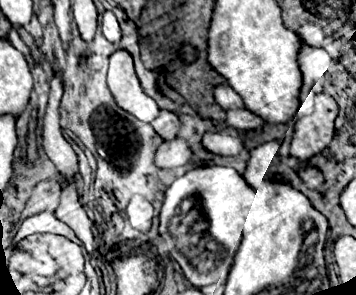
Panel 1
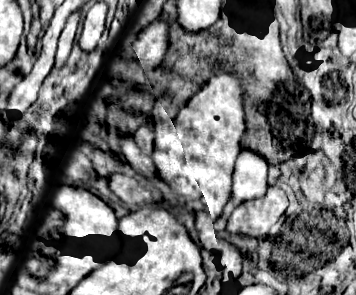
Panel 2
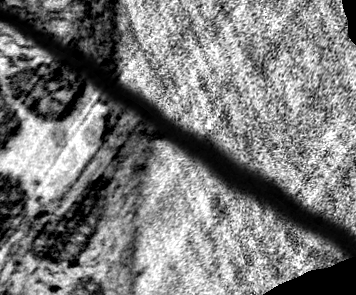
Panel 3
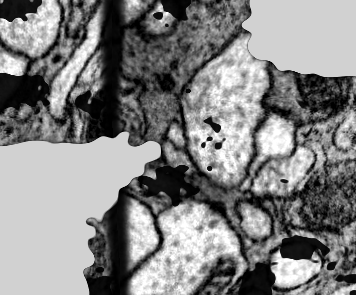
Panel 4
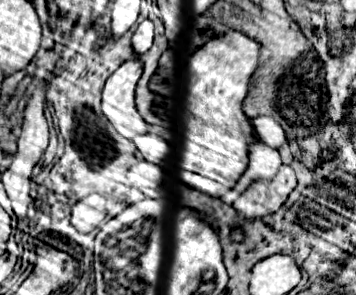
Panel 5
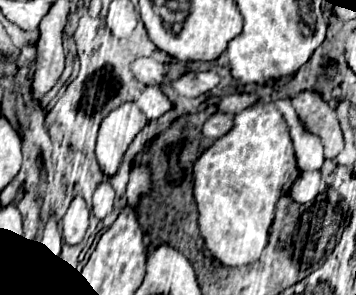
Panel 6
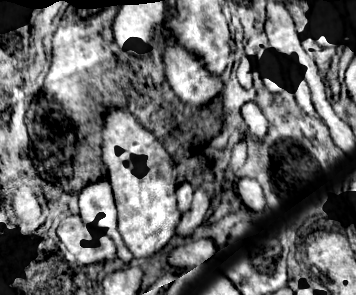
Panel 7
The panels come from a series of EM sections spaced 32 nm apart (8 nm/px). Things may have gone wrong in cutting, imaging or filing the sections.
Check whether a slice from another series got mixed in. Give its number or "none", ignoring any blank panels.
3

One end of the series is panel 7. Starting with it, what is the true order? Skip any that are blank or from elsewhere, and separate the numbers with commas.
7, 2, 4, 1, 5, 6

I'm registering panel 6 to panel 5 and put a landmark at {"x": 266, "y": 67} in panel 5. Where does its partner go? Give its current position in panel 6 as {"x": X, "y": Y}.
{"x": 272, "y": 243}

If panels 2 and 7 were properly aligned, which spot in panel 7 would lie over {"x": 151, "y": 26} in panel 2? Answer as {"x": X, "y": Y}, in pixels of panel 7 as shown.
{"x": 184, "y": 55}

